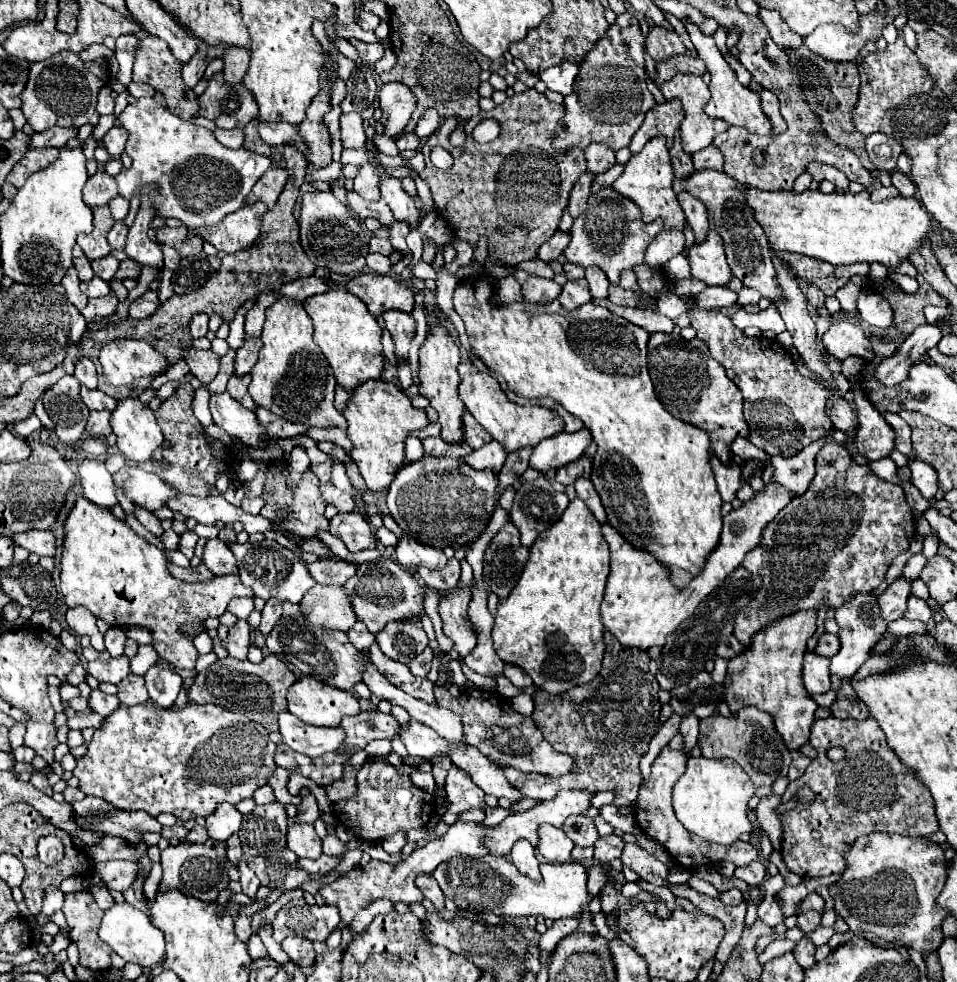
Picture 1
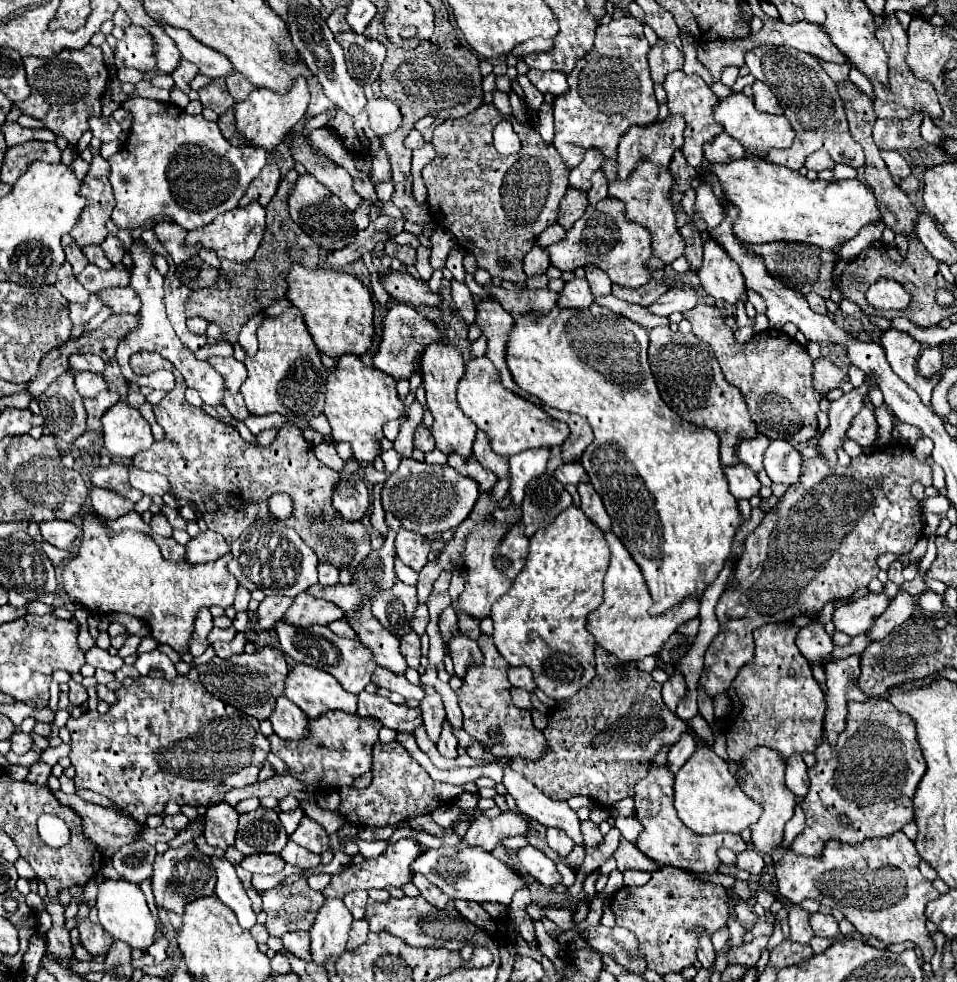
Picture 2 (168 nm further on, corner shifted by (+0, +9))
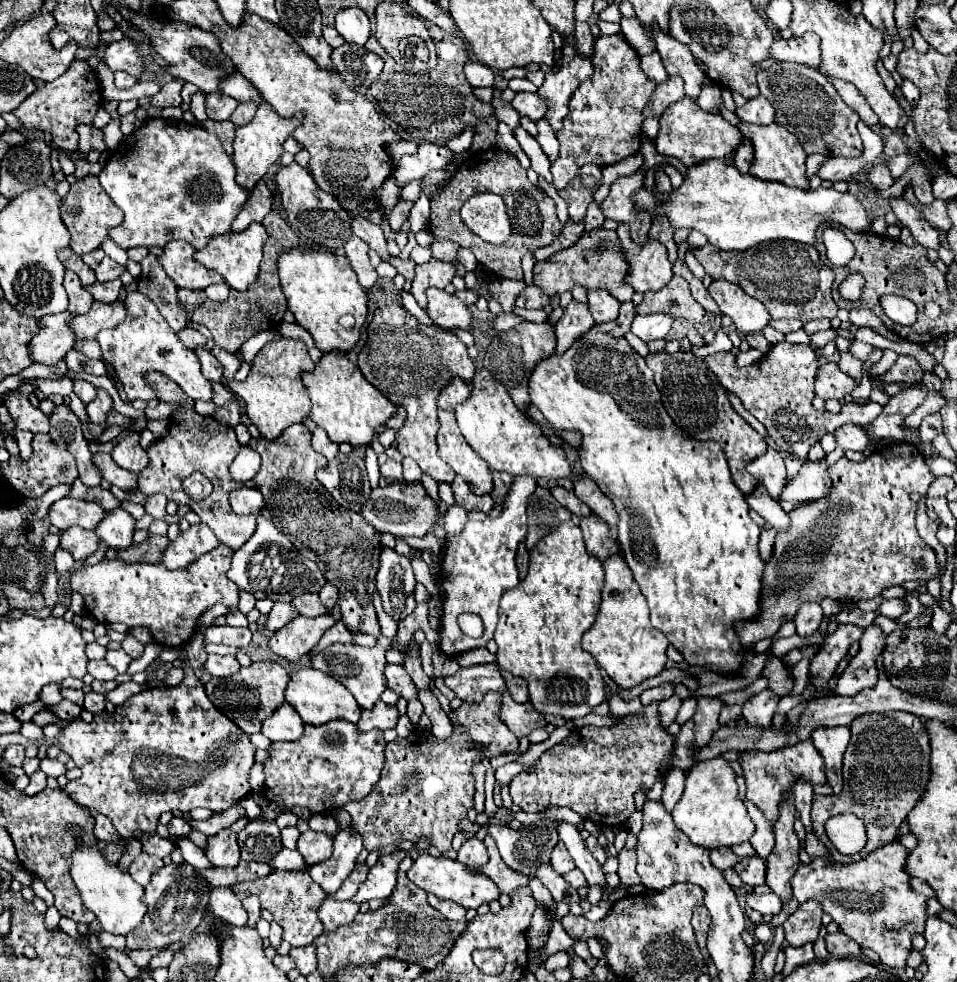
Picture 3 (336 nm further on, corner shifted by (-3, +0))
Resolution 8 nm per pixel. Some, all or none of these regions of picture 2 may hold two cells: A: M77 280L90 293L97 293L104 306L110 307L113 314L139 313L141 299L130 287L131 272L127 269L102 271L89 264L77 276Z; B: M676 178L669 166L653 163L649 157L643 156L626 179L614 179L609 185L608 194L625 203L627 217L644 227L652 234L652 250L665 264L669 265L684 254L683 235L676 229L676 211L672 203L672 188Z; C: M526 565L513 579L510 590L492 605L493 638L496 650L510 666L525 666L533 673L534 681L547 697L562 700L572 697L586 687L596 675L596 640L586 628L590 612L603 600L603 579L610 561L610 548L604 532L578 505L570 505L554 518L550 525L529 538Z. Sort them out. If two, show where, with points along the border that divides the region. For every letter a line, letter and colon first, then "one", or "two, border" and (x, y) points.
A: two, border (128, 285), (102, 289), (97, 294)
B: one
C: one

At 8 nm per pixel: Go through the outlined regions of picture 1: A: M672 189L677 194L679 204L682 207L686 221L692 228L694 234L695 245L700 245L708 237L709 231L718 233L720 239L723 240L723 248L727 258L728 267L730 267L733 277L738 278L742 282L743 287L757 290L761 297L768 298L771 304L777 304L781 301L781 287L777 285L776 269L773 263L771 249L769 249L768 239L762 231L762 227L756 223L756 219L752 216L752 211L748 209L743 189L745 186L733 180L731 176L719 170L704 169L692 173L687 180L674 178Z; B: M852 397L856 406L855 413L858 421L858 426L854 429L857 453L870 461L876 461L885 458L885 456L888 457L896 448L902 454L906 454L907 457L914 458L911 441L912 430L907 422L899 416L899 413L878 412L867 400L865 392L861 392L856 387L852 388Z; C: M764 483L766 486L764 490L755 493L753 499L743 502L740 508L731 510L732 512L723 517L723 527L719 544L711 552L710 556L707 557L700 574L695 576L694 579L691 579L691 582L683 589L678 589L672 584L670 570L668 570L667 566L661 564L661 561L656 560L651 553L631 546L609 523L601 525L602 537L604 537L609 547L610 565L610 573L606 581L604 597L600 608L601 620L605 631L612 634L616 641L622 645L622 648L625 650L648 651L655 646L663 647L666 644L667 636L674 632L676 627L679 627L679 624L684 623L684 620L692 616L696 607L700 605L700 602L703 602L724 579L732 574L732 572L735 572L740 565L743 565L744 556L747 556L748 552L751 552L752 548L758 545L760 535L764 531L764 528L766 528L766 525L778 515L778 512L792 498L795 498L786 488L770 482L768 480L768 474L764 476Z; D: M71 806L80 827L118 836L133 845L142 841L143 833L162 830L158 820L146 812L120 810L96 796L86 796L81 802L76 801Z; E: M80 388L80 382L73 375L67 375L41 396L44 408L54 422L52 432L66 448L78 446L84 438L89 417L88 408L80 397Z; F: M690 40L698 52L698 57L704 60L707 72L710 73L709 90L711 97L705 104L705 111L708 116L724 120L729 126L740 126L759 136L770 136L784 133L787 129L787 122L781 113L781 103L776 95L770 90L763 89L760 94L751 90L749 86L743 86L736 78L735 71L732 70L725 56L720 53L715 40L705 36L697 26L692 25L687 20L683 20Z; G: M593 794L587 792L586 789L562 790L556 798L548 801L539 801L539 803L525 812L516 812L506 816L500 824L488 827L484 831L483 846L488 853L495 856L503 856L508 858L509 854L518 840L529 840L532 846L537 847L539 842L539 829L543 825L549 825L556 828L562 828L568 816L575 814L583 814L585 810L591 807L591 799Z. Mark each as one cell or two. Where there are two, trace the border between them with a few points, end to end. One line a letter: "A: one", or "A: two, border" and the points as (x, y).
A: two, border (677, 195), (683, 190), (687, 191), (703, 203), (708, 226), (711, 230)
B: two, border (881, 413), (880, 415), (893, 431), (895, 447)
C: one
D: one
E: one
F: two, border (759, 94), (760, 107), (769, 119), (773, 134)
G: one

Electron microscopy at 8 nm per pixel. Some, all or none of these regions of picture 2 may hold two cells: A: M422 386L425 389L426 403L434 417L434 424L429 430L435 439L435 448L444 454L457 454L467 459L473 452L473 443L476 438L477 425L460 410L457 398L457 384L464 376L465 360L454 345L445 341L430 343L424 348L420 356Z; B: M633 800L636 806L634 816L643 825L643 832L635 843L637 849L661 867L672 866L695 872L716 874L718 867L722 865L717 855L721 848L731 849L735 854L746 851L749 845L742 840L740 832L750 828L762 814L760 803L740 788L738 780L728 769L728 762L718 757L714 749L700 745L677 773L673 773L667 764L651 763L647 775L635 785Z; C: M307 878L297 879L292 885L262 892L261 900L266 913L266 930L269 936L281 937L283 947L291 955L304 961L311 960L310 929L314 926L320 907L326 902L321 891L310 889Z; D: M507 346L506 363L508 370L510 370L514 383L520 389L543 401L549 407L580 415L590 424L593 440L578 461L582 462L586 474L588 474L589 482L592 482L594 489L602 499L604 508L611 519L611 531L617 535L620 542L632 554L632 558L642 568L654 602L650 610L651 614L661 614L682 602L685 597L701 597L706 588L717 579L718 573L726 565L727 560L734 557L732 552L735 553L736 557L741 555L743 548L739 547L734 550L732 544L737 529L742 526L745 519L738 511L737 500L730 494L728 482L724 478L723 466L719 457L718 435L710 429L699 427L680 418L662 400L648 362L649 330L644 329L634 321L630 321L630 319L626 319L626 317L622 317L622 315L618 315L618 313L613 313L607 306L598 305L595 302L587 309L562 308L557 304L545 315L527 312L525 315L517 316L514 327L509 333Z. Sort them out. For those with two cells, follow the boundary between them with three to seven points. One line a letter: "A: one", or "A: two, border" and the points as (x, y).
A: one
B: two, border (675, 773), (672, 804), (678, 818), (689, 829), (698, 834), (739, 834)
C: two, border (308, 932), (306, 930), (289, 931), (282, 937)
D: one

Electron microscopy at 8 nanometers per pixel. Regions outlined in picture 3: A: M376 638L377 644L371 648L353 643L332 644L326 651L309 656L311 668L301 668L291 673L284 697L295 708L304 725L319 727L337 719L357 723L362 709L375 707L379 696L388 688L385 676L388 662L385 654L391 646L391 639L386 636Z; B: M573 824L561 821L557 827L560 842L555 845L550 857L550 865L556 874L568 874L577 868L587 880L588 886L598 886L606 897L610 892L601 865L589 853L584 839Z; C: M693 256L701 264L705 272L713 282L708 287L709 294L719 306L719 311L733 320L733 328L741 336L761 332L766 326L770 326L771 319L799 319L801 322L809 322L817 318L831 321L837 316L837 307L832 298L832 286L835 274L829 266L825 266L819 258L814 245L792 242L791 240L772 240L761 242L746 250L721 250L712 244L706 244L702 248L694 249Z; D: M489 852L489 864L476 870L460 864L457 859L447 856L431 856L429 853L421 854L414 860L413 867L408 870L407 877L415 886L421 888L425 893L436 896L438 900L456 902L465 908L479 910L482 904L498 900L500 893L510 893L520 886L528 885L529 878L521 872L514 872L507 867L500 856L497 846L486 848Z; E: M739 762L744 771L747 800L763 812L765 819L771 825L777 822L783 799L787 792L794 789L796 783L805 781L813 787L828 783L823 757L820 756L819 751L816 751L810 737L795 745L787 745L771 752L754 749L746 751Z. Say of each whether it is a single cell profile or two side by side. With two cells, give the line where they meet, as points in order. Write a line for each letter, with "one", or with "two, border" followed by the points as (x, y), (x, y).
A: two, border (312, 667), (332, 675), (362, 708)
B: two, border (560, 841), (566, 847), (576, 867)
C: two, border (713, 281), (726, 279), (736, 283), (746, 293), (754, 297), (772, 318)
D: two, border (474, 870), (486, 875), (500, 892)
E: one

